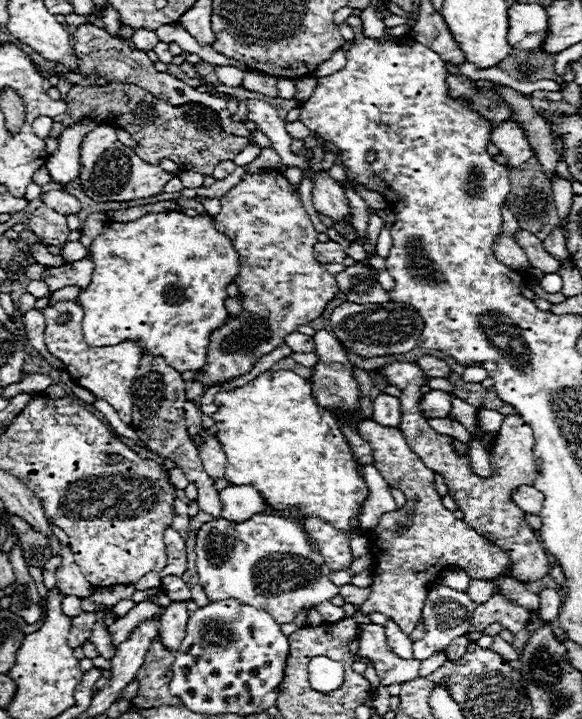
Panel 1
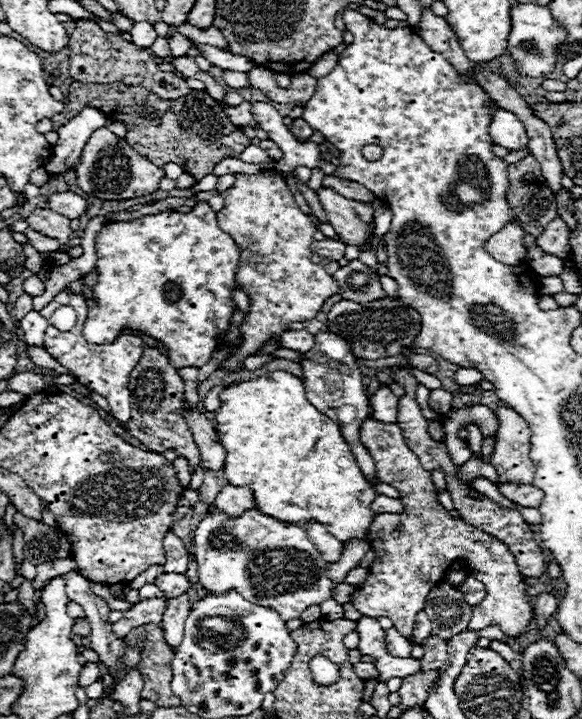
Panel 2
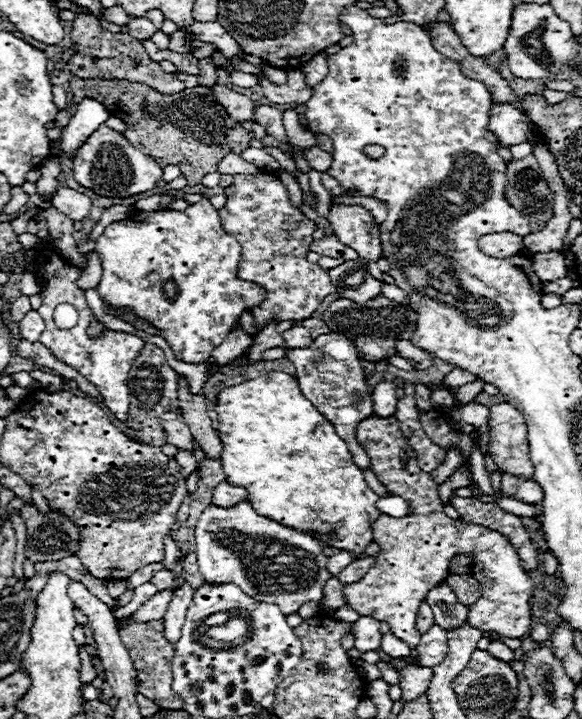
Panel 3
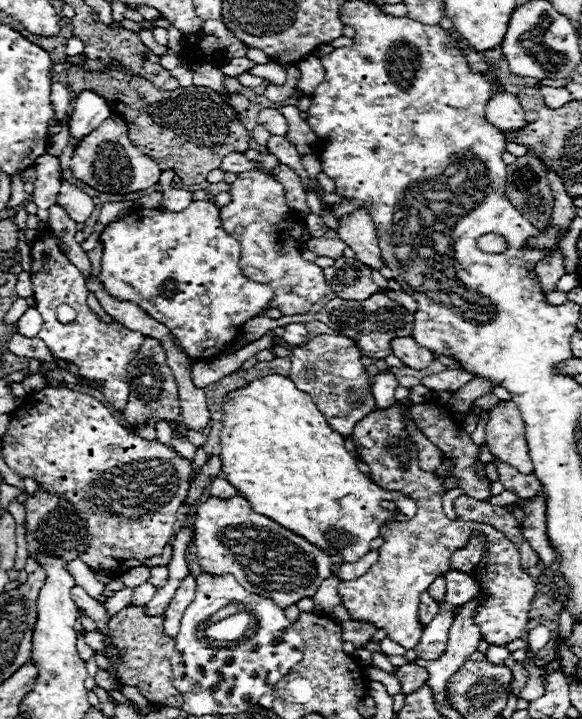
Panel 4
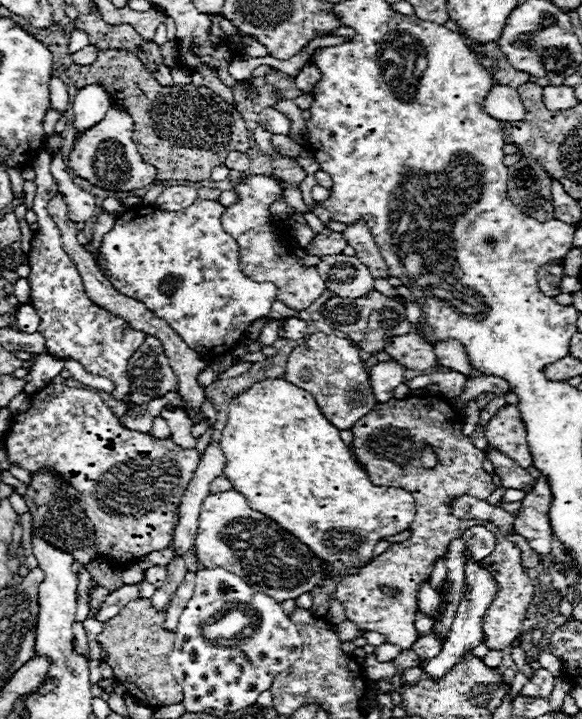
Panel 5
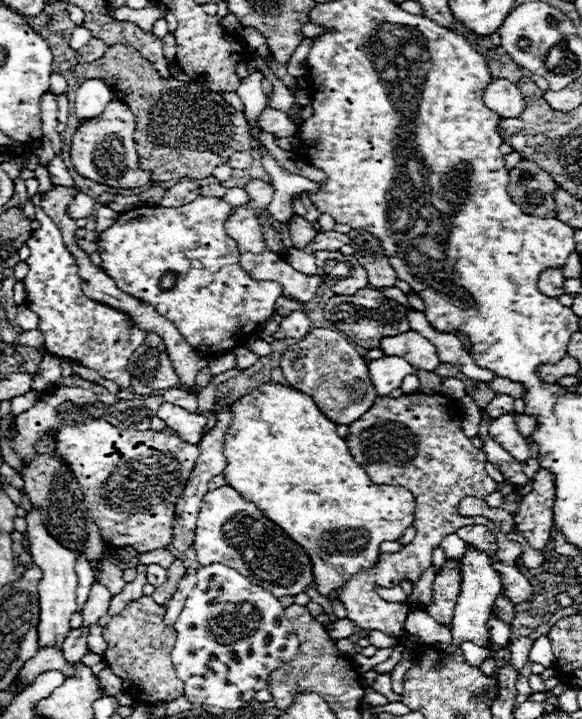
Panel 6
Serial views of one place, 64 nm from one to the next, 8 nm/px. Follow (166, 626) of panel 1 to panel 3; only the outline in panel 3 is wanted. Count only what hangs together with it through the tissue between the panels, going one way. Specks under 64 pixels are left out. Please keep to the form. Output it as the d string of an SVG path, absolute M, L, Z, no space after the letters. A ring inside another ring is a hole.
M186 584L184 588L174 592L174 596L168 604L168 610L164 614L164 636L168 642L176 644L180 640L182 624L184 624L186 610L190 608L190 604L192 604L192 588Z

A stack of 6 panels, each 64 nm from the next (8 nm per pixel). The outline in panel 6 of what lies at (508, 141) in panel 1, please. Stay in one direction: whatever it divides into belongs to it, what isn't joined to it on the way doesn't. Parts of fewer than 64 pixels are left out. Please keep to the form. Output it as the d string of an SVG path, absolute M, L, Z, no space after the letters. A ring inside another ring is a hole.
M492 80L484 92L484 104L500 118L518 118L524 112L522 94L510 80Z

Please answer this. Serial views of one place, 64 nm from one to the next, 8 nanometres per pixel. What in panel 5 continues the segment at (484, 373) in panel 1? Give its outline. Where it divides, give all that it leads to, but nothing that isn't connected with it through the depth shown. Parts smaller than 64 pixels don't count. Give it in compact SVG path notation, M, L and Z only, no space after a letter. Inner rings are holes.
M450 370L450 372L434 372L434 374L426 374L426 376L418 376L418 378L410 380L408 388L416 390L416 388L426 388L428 384L436 384L442 394L460 396L462 390L464 390L466 380L468 380L466 374L460 374L460 372L454 372L454 370Z

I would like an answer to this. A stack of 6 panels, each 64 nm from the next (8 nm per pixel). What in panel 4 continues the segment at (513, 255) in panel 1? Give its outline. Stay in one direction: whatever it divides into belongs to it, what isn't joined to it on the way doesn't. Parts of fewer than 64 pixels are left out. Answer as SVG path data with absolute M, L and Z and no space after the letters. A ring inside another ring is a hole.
M480 236L478 248L490 254L502 254L504 250L508 250L508 242L504 236Z

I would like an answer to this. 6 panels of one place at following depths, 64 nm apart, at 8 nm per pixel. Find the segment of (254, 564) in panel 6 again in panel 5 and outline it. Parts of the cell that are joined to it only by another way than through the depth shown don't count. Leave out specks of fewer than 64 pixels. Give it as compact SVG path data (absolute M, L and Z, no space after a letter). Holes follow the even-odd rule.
M236 490L208 494L204 498L194 550L204 568L220 566L234 572L248 586L254 586L256 592L264 592L280 604L314 590L324 580L322 560L280 524L252 510L248 500Z

